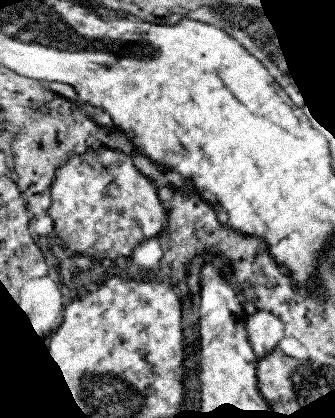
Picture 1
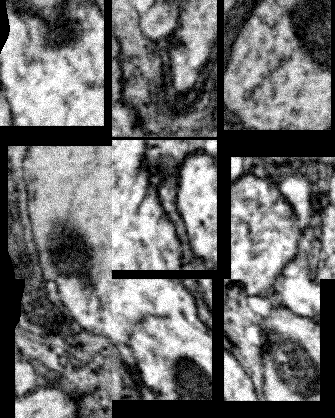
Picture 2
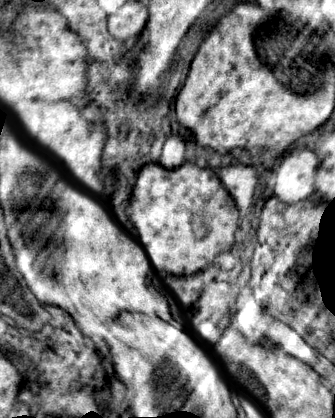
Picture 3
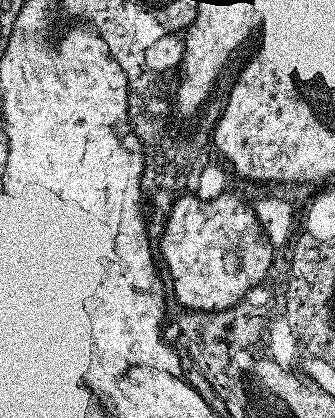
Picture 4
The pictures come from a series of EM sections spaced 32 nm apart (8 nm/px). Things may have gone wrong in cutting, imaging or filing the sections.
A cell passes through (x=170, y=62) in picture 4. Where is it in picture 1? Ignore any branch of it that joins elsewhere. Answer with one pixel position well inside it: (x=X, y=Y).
(x=263, y=331)

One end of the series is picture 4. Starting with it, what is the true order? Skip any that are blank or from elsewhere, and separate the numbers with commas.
4, 3, 2, 1

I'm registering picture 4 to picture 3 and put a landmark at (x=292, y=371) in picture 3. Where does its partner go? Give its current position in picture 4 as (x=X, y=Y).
(x=323, y=407)

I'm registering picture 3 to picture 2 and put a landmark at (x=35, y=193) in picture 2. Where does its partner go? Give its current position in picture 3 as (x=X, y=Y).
(x=6, y=150)

